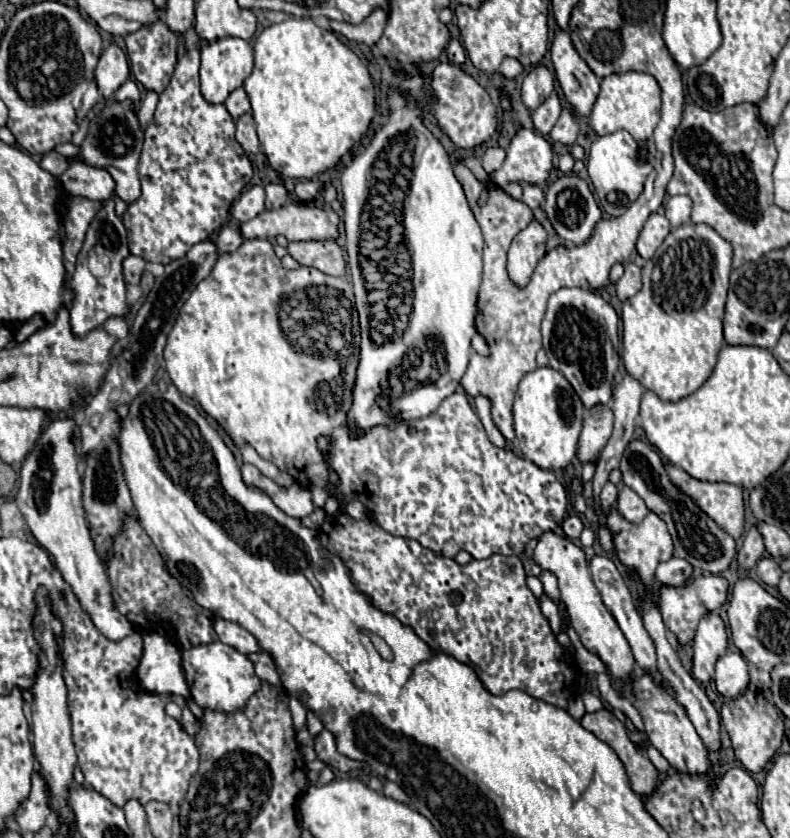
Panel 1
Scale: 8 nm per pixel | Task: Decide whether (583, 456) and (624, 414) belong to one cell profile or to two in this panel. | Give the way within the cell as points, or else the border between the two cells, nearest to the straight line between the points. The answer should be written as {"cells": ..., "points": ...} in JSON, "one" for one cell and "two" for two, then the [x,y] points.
{"cells":"two","points":[[596,465],[596,459],[599,459],[600,451],[604,450],[614,428],[614,414],[609,404]]}

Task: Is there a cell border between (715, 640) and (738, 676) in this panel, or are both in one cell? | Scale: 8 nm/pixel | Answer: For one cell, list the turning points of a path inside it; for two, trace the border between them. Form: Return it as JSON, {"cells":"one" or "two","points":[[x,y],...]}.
{"cells":"two","points":[[712,682],[717,660],[721,656],[723,656],[723,654],[726,654],[726,651],[730,649]]}

